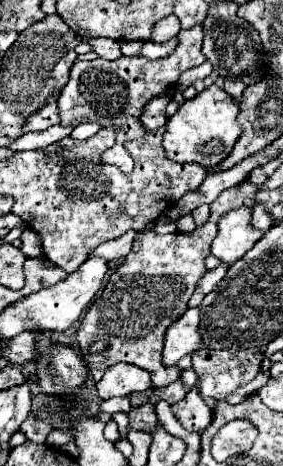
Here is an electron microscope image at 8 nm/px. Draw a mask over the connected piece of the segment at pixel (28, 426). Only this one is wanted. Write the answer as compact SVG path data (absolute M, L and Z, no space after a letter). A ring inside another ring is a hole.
M29 417L23 421L23 425L19 427L19 431L29 439L29 441L35 441L35 443L45 443L49 431L53 427L41 419L35 419L35 417Z

